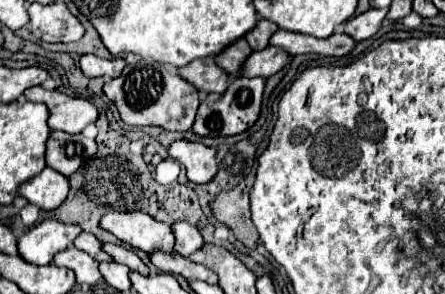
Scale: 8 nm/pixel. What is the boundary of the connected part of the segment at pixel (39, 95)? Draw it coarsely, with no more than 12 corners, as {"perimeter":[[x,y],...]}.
{"perimeter":[[33,86],[31,102],[49,108],[51,130],[79,134],[97,120],[83,98]]}

